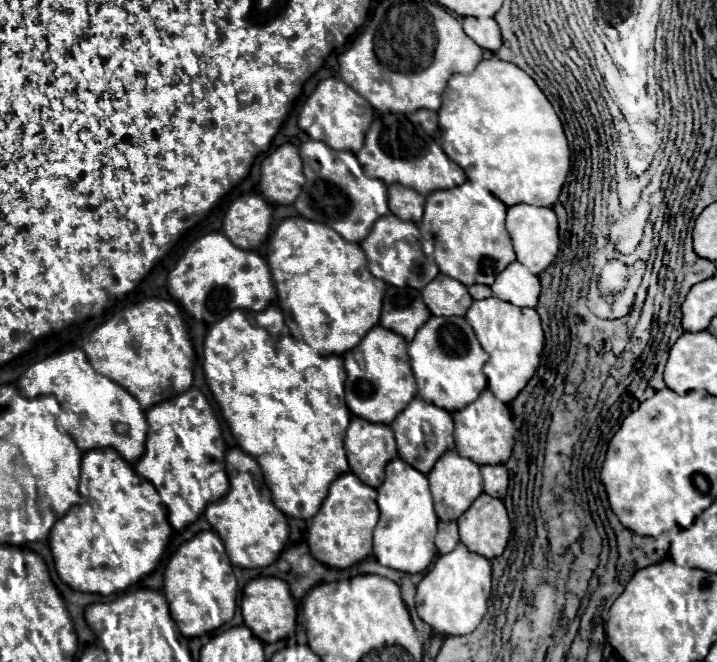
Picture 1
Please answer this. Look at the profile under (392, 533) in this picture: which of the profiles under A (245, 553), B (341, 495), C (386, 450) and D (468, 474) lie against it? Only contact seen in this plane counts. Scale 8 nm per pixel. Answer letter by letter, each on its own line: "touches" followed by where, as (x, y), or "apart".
A: apart
B: touches (376, 522)
C: touches (385, 473)
D: touches (432, 498)

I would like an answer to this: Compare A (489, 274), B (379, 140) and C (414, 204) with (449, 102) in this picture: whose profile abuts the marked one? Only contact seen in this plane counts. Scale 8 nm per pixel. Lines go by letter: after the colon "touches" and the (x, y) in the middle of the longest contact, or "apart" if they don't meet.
A: touches (488, 191)
B: touches (456, 163)
C: apart

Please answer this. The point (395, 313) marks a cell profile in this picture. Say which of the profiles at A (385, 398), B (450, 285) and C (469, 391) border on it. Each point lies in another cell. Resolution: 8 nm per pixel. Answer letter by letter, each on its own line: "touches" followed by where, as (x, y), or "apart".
A: touches (395, 332)
B: touches (424, 303)
C: touches (418, 329)

